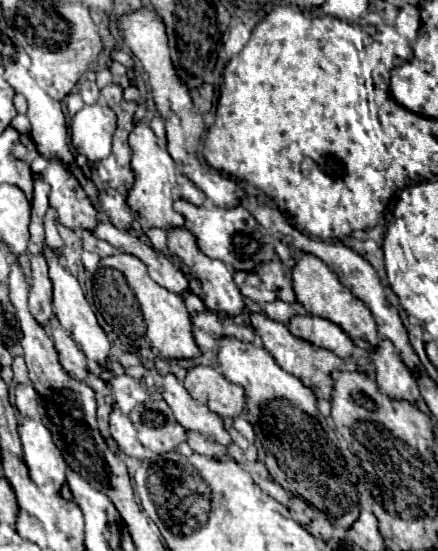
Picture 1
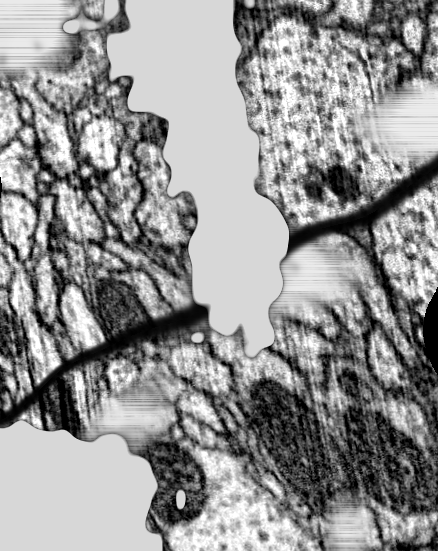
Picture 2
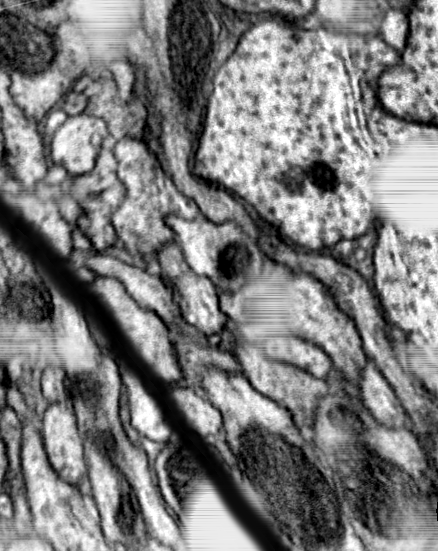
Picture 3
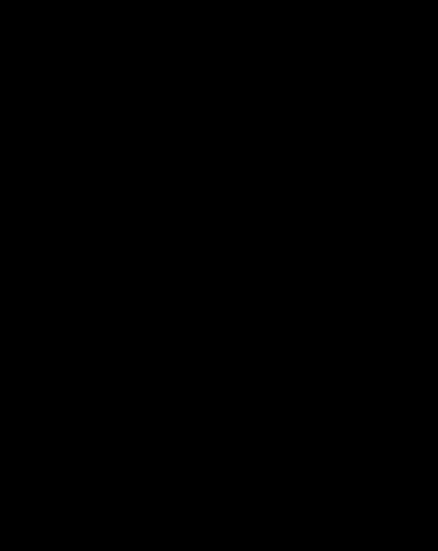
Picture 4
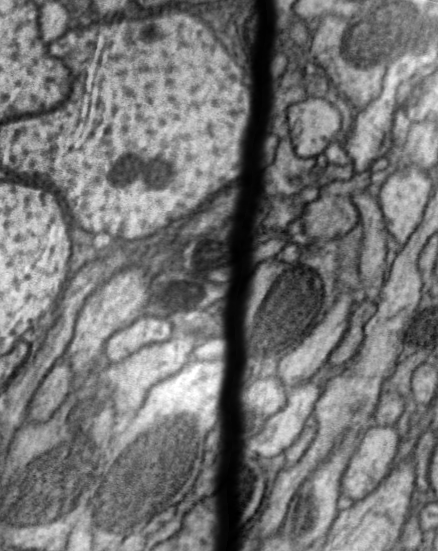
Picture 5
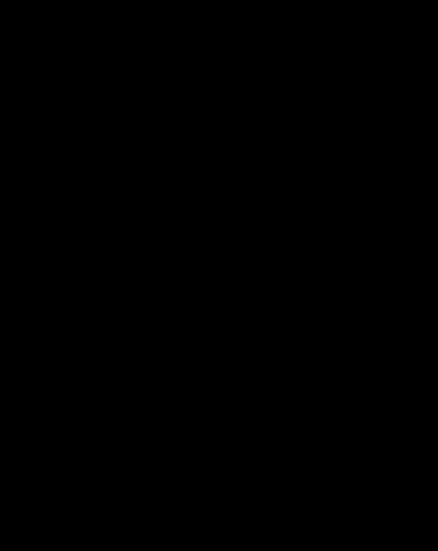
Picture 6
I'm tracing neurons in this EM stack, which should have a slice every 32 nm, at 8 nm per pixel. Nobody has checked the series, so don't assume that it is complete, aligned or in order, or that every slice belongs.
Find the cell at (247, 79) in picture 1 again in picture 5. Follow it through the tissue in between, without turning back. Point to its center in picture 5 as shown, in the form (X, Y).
(156, 120)

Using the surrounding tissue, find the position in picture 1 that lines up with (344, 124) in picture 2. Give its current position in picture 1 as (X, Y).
(336, 111)

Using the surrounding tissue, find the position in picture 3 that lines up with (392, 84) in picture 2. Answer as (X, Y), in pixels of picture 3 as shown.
(373, 80)

